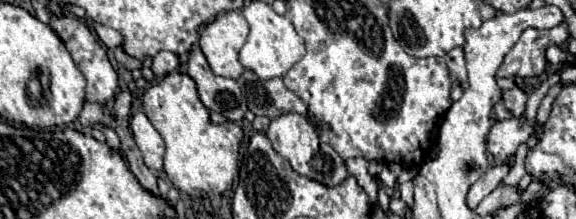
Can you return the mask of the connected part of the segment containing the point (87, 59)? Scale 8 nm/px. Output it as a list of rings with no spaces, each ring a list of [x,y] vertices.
[[[51,16],[51,26],[57,30],[57,34],[61,36],[61,40],[65,42],[71,58],[75,60],[75,64],[79,66],[79,70],[83,72],[85,80],[87,80],[87,100],[89,102],[97,102],[97,104],[107,104],[117,96],[119,84],[117,84],[117,72],[113,70],[105,46],[101,42],[97,42],[97,38],[91,34],[91,30],[85,26],[85,22],[73,18],[73,16]]]

